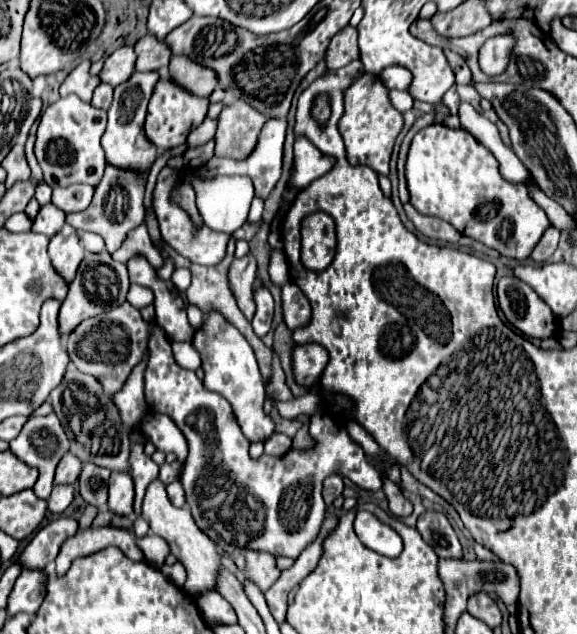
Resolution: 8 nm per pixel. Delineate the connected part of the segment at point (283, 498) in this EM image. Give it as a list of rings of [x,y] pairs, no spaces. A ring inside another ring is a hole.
[[[141,255],[129,259],[127,269],[133,283],[153,289],[157,325],[153,325],[151,329],[149,361],[145,355],[145,361],[137,367],[137,373],[129,377],[121,393],[115,393],[113,401],[121,413],[121,419],[127,425],[137,427],[141,423],[141,433],[151,443],[155,443],[159,451],[175,453],[179,463],[185,463],[181,471],[181,483],[187,495],[187,505],[199,529],[215,545],[219,545],[227,555],[233,555],[239,549],[247,547],[295,559],[317,537],[321,529],[325,517],[321,485],[325,477],[337,473],[349,477],[361,489],[377,491],[383,487],[381,473],[367,463],[361,445],[357,445],[349,437],[343,425],[323,413],[315,413],[311,417],[309,433],[317,441],[317,447],[313,451],[303,453],[291,449],[283,457],[263,454],[257,461],[253,461],[249,457],[249,441],[245,435],[241,435],[241,429],[227,399],[205,389],[203,381],[195,375],[195,371],[179,367],[173,359],[171,341],[191,341],[195,333],[187,321],[185,303],[179,297],[177,287],[171,281],[157,279],[155,269]],[[148,405],[149,409],[153,409],[149,413]],[[181,429],[185,435],[181,433]],[[187,453],[189,461],[185,461]]]

